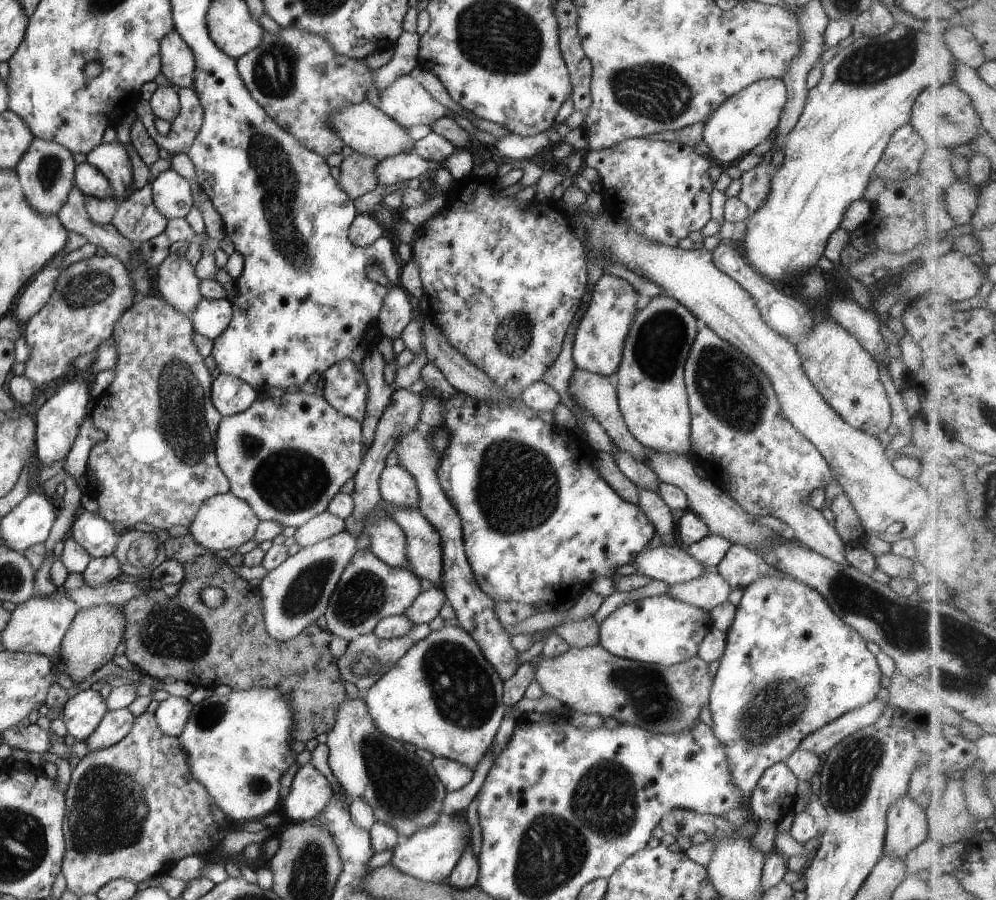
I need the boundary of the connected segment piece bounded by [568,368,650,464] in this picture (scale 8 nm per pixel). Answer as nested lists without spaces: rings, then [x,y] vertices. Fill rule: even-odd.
[[[575,368],[573,372],[571,372],[568,388],[569,392],[575,396],[575,400],[581,404],[581,408],[587,408],[587,410],[593,414],[593,418],[599,422],[604,433],[610,437],[610,440],[620,450],[623,450],[626,454],[629,453],[630,457],[638,463],[643,462],[643,464],[646,464],[650,450],[641,446],[641,444],[629,434],[629,430],[627,430],[627,426],[625,426],[625,422],[623,422],[621,414],[619,414],[612,378],[589,374],[589,372],[583,372],[583,370]]]

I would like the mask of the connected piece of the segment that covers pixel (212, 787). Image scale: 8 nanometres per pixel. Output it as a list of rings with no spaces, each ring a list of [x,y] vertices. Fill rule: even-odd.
[[[251,688],[221,696],[213,694],[193,704],[185,728],[175,740],[185,754],[191,778],[195,778],[205,788],[214,806],[221,809],[225,818],[234,823],[241,820],[248,822],[272,813],[279,800],[279,778],[294,763],[292,758],[295,754],[288,750],[291,724],[291,702],[287,694],[283,696],[275,688]]]

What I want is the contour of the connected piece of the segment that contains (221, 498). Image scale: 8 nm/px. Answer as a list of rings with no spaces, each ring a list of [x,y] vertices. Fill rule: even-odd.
[[[227,492],[207,498],[197,508],[197,514],[193,516],[193,520],[187,528],[196,544],[211,553],[217,553],[219,550],[237,548],[250,540],[259,524],[257,516],[251,512],[251,508],[243,500],[235,498],[232,493]]]

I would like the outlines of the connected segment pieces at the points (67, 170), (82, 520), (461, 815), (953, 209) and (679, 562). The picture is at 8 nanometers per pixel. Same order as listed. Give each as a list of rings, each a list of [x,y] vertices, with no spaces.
[[[36,137],[29,142],[28,150],[21,154],[20,162],[17,162],[14,168],[20,178],[19,182],[29,206],[33,206],[33,210],[37,210],[39,214],[43,214],[43,216],[57,214],[61,204],[67,200],[67,194],[73,186],[72,181],[76,168],[72,156],[67,148]]]
[[[85,511],[73,520],[68,537],[93,559],[113,555],[119,532],[100,515]]]
[[[464,811],[456,812],[451,816],[437,818],[435,824],[415,832],[412,836],[400,839],[392,849],[393,854],[388,864],[395,866],[402,874],[417,878],[423,882],[441,883],[459,862],[463,850],[470,845],[471,828]]]
[[[959,175],[959,179],[945,191],[944,205],[951,218],[955,220],[957,228],[972,223],[979,208],[978,196],[973,184],[961,180]]]
[[[658,546],[641,550],[629,564],[635,566],[635,574],[643,574],[655,581],[677,584],[705,574],[705,566],[683,552],[680,546]]]

